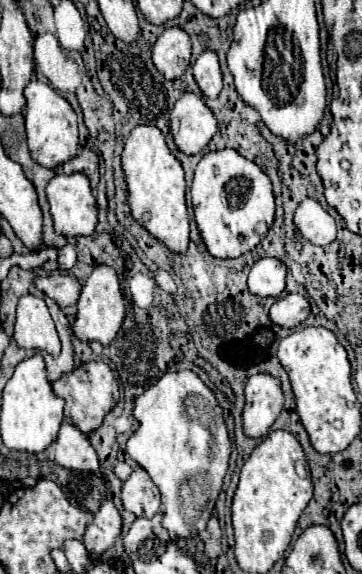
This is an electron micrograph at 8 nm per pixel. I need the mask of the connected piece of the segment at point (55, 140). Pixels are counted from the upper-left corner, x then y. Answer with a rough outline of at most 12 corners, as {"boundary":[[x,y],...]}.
{"boundary":[[50,84],[26,96],[28,148],[42,166],[78,154],[78,118]]}

